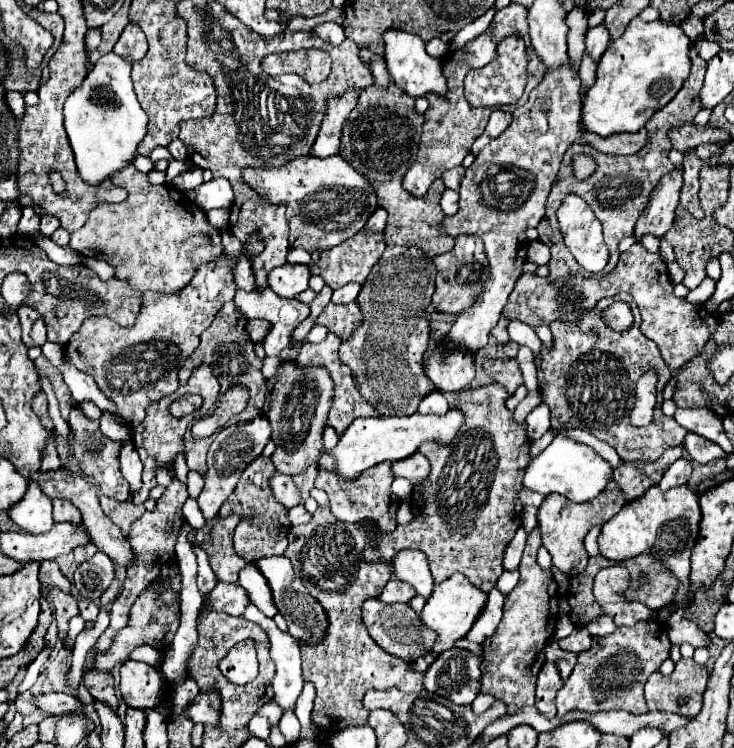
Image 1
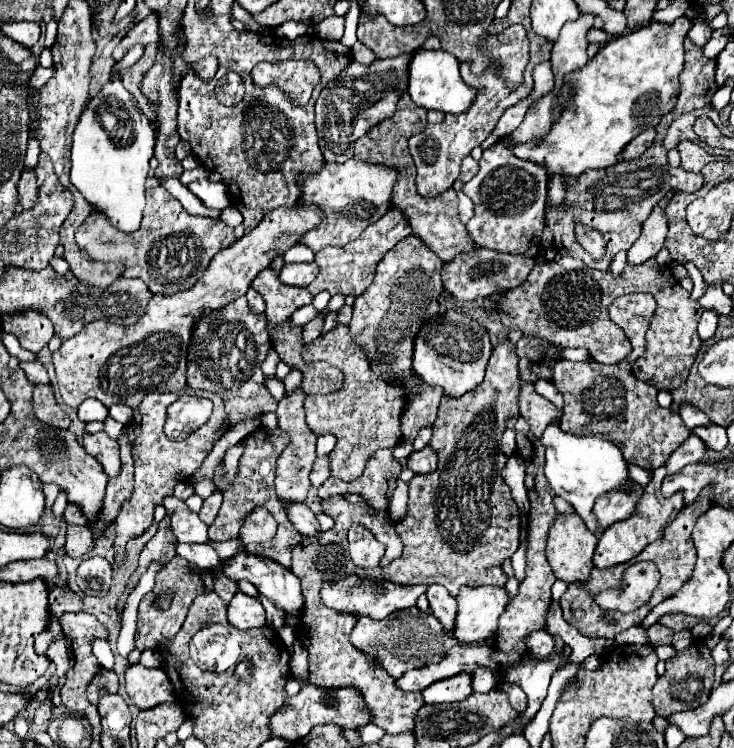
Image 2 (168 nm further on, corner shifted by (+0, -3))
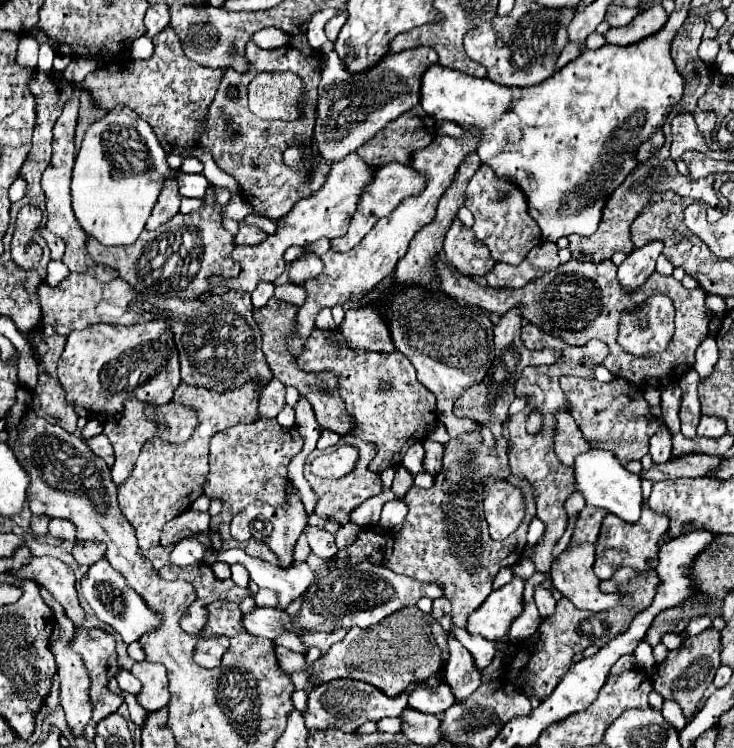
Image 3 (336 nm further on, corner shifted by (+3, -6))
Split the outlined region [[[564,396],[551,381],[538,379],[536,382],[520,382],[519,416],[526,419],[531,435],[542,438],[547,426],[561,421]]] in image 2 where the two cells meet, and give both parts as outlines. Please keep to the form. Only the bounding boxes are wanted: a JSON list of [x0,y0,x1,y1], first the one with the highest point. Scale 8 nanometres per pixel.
[[533,378,564,410],[519,382,563,439]]

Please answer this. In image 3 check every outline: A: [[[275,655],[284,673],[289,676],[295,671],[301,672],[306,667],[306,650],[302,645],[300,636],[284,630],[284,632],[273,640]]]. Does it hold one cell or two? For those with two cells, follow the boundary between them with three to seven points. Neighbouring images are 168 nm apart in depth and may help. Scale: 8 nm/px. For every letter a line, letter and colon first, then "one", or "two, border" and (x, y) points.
A: two, border (275, 646), (282, 645), (303, 654)

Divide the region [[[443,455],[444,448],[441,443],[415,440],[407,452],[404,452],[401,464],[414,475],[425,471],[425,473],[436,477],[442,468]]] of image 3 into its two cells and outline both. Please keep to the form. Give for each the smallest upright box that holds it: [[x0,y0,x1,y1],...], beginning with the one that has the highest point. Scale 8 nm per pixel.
[[401,440,424,474],[422,440,444,477]]

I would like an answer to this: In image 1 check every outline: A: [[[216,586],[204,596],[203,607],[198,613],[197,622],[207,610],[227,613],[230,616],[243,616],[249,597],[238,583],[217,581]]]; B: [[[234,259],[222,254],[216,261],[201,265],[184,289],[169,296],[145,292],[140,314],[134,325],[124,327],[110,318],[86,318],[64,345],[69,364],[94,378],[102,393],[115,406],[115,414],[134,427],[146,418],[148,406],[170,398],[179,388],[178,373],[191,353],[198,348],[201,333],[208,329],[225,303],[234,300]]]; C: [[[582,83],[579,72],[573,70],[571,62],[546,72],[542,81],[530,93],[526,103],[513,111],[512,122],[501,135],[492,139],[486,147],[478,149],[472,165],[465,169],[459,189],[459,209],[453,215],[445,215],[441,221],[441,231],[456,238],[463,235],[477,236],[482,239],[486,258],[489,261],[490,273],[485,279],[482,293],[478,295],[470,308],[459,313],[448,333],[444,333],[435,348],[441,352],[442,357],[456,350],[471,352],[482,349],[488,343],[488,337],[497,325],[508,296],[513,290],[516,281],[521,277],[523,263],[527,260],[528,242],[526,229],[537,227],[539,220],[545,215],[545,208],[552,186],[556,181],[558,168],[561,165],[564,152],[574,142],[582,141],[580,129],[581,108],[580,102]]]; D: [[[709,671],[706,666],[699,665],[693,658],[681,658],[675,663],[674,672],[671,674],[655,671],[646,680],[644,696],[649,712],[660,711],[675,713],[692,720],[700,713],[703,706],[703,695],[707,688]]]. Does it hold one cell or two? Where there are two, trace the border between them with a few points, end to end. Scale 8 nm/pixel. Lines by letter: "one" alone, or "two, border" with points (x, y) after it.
A: one
B: one
C: one
D: one

